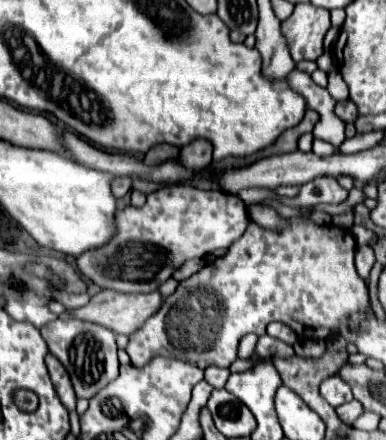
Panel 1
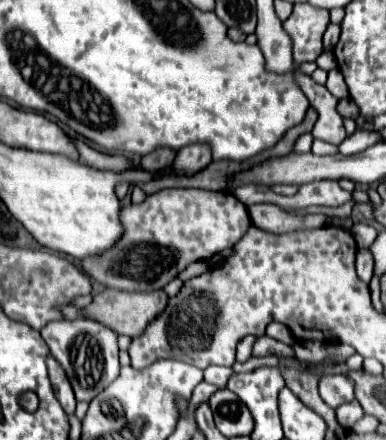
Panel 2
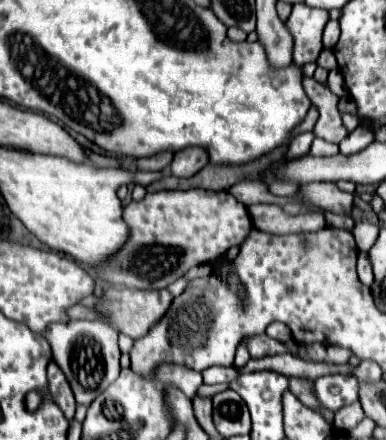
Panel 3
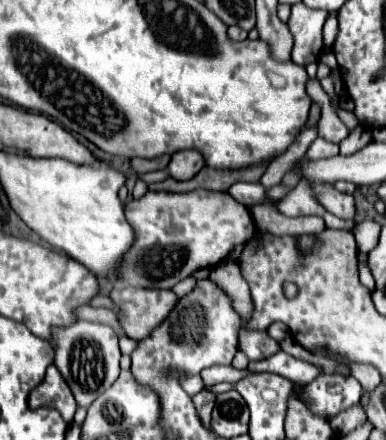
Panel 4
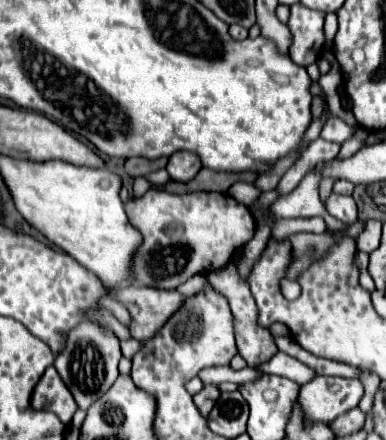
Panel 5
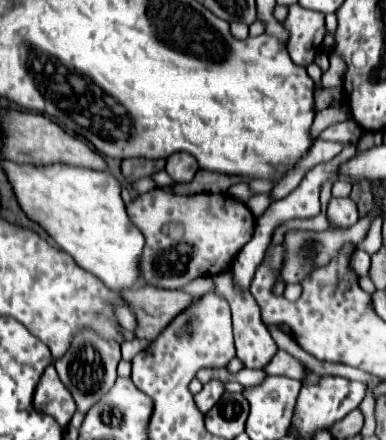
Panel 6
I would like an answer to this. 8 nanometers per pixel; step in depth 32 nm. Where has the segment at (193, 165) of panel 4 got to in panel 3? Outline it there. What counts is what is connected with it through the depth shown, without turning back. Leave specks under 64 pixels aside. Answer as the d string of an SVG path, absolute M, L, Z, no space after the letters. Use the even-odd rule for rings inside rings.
M188 146L188 148L182 148L182 150L178 150L174 154L174 160L170 164L170 172L174 176L190 178L198 170L202 170L206 164L208 164L208 152L206 152L206 148Z

